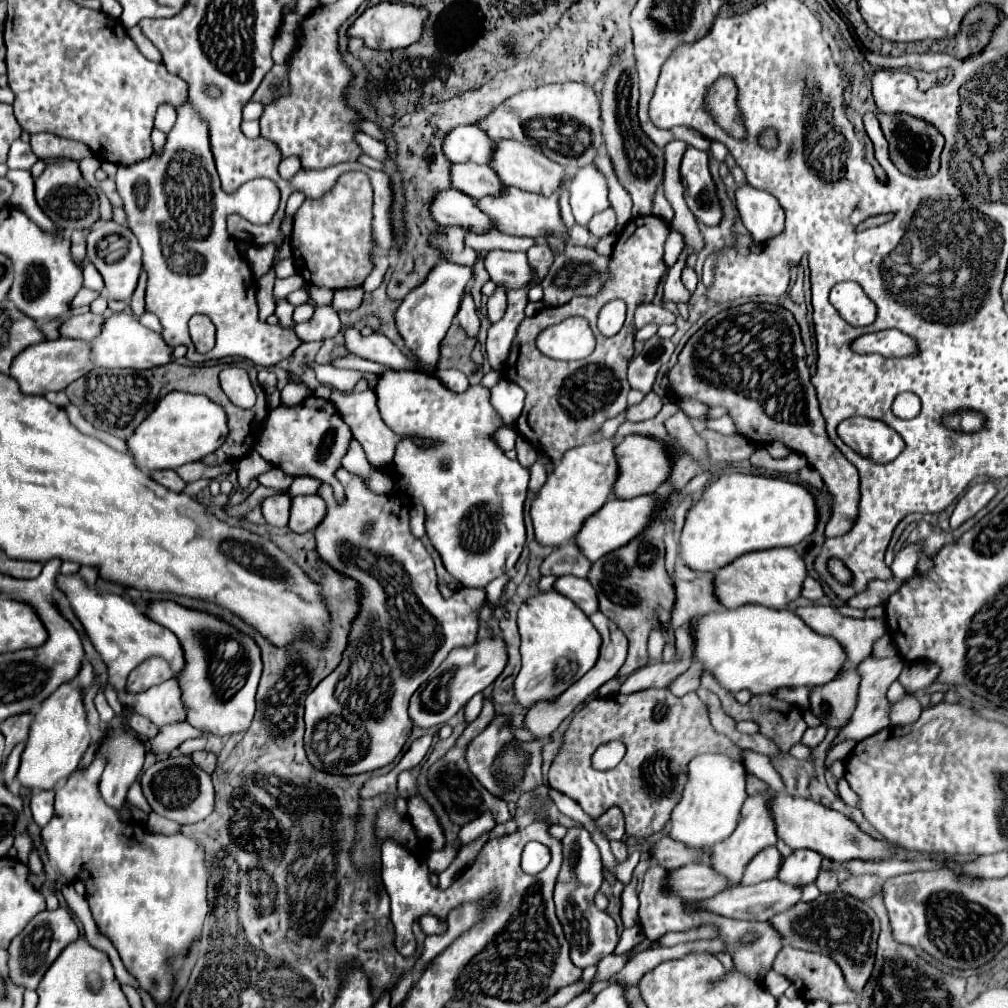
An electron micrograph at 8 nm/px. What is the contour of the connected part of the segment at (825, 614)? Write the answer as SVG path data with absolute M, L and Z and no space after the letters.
M804 606L794 610L812 630L836 638L848 652L852 666L858 666L870 652L876 638L888 632L884 618L856 620L846 618L832 606Z

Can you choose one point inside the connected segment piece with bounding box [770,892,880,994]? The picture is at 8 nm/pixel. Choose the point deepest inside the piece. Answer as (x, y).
(841, 927)

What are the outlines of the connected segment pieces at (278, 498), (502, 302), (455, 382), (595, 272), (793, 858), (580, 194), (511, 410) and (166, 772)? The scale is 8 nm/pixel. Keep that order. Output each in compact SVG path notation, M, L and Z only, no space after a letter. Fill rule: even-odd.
M276 494L264 500L262 514L270 526L284 528L288 526L288 514L290 514L290 502L292 498L288 494Z
M500 284L496 286L494 294L488 298L486 308L488 308L490 322L498 322L504 316L504 312L506 312L506 290L504 290L504 286L500 286Z
M438 370L438 372L436 372L436 378L438 378L446 388L450 388L452 392L458 392L458 394L470 386L470 384L468 384L468 378L466 378L460 370Z
M566 244L564 252L560 256L556 256L548 276L542 282L544 304L560 306L560 304L570 302L574 296L596 296L602 290L602 286L608 282L608 274L610 274L608 262L610 262L610 258L600 258L600 254L596 254L594 248L590 248L590 246ZM600 270L602 270L602 280L600 280Z
M794 850L780 868L780 880L786 884L804 886L816 880L822 866L822 856L812 850Z
M584 166L576 170L568 186L570 206L578 224L588 224L596 212L610 206L606 176L596 166Z
M500 380L494 388L490 388L490 402L506 424L516 422L524 408L524 398L526 392L508 380Z
M170 754L168 758L156 762L140 776L140 784L152 810L180 824L200 822L214 810L212 778L208 772L200 770L200 766L196 766L188 754Z

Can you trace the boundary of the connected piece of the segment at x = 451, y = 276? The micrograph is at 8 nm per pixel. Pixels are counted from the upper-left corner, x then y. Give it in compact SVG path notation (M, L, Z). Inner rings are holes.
M440 262L426 278L424 284L420 284L416 290L412 290L404 302L394 312L396 328L400 336L404 338L404 344L408 350L416 356L416 362L424 366L424 372L434 374L438 362L440 362L440 344L452 324L452 318L456 316L466 284L472 278L472 268L462 266L456 262Z

